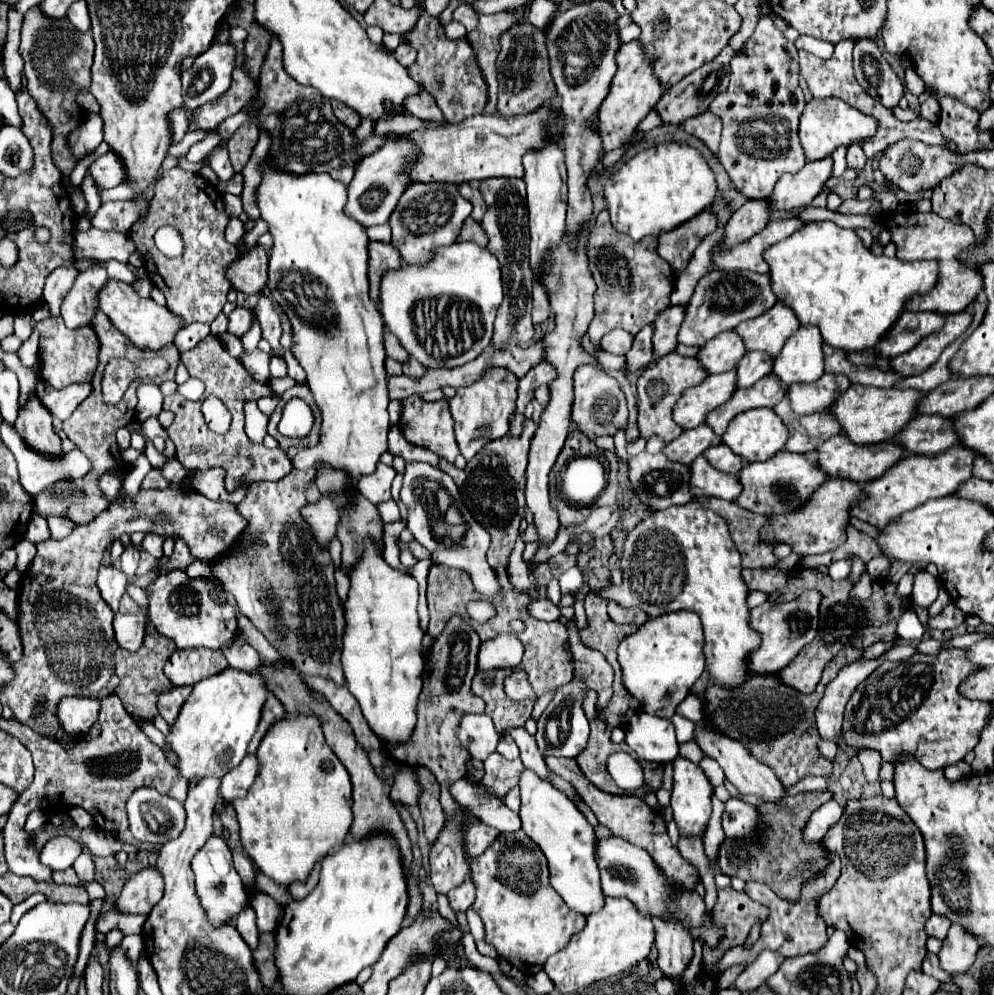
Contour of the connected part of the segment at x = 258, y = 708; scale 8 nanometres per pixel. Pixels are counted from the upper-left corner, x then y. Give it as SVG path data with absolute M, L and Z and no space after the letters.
M226 668L216 678L206 678L192 686L192 694L186 698L176 722L166 734L166 750L178 756L176 770L180 776L188 782L206 776L224 778L228 770L238 766L256 732L266 694L268 690L260 674L234 668Z

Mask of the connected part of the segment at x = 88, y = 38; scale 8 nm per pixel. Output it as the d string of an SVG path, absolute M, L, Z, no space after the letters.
M36 4L28 14L24 14L24 24L22 24L22 42L20 42L20 54L24 58L24 76L28 78L26 90L36 98L40 110L46 114L46 118L52 122L54 128L54 140L52 140L52 158L60 172L64 176L70 176L70 172L76 166L76 158L72 158L70 146L68 146L68 136L84 122L86 112L76 104L76 92L80 90L90 90L90 68L92 68L92 56L94 56L94 40L92 32L78 32L78 30L66 30L60 28L60 20L48 18L42 10L40 4Z

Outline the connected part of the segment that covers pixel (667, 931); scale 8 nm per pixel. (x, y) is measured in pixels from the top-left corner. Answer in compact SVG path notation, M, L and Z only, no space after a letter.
M654 918L656 928L656 948L658 948L658 966L666 978L682 974L692 960L692 938L688 938L688 930L684 926L676 926L676 922L660 922Z

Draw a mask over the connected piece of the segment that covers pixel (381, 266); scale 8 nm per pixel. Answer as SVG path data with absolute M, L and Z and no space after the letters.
M368 242L368 278L370 278L370 298L378 302L380 274L388 268L400 266L400 254L392 244L386 242Z

